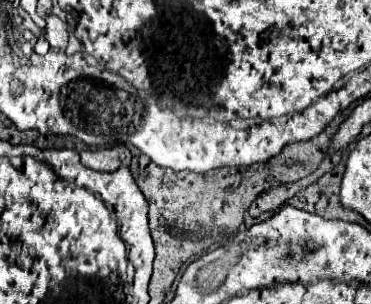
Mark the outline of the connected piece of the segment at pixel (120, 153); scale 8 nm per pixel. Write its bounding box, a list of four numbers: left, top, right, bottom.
[82,146,130,172]

